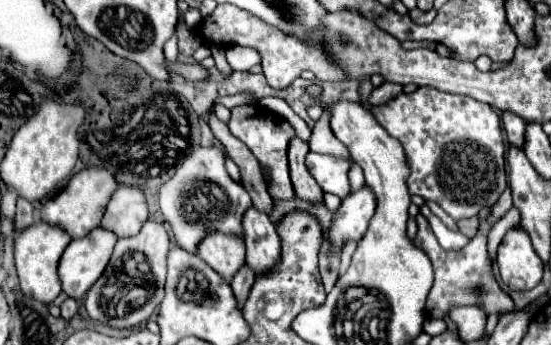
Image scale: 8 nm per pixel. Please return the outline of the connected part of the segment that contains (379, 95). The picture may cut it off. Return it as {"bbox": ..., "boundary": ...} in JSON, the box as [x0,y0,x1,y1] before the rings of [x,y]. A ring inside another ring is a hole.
{"bbox":[369,81,403,105],"boundary":[[[385,81],[383,85],[379,85],[379,87],[373,89],[373,93],[371,93],[371,97],[369,97],[369,103],[371,103],[371,105],[383,105],[383,103],[387,103],[389,99],[397,97],[401,91],[403,91],[403,87],[401,87],[399,83],[387,83],[387,81]]]}

